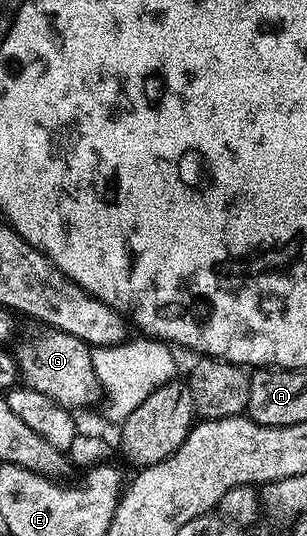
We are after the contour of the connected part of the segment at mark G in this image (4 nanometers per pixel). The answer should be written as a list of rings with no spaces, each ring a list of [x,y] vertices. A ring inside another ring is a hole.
[[[46,330],[43,333],[43,336],[36,337],[31,344],[24,345],[16,352],[21,379],[60,406],[71,410],[84,407],[93,398],[94,390],[96,392],[96,381],[90,362],[91,345],[67,332]]]

